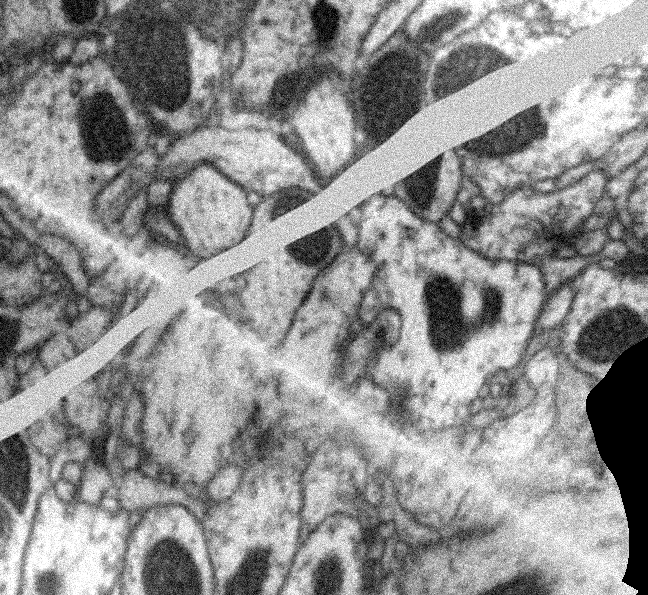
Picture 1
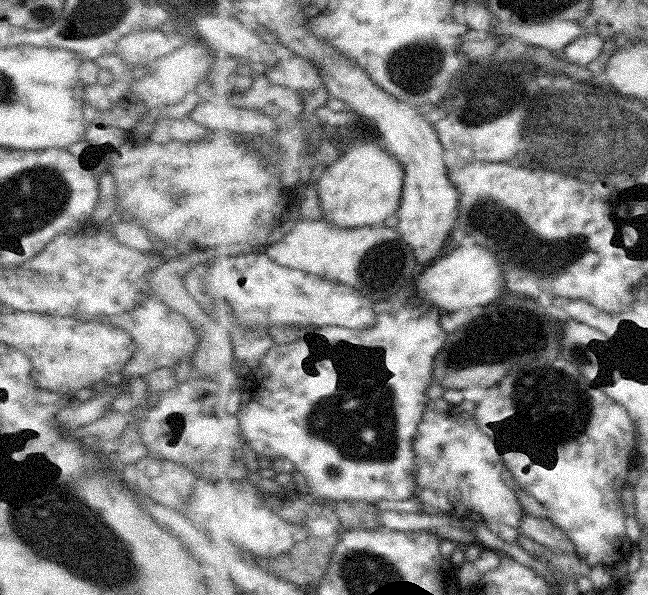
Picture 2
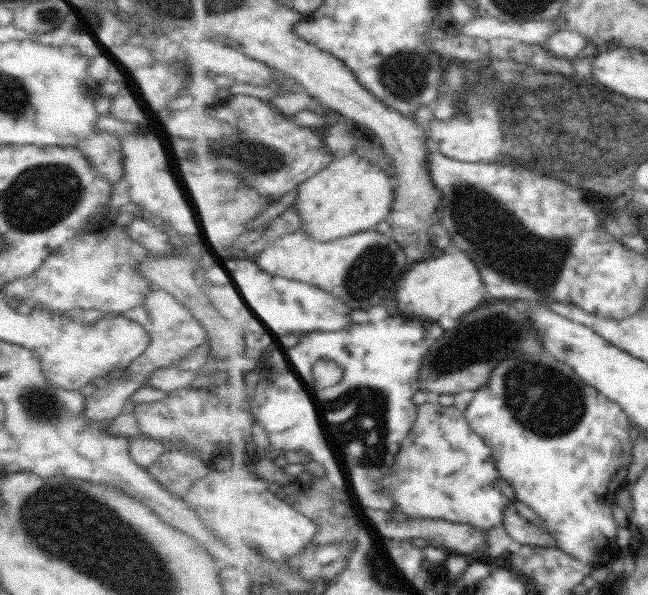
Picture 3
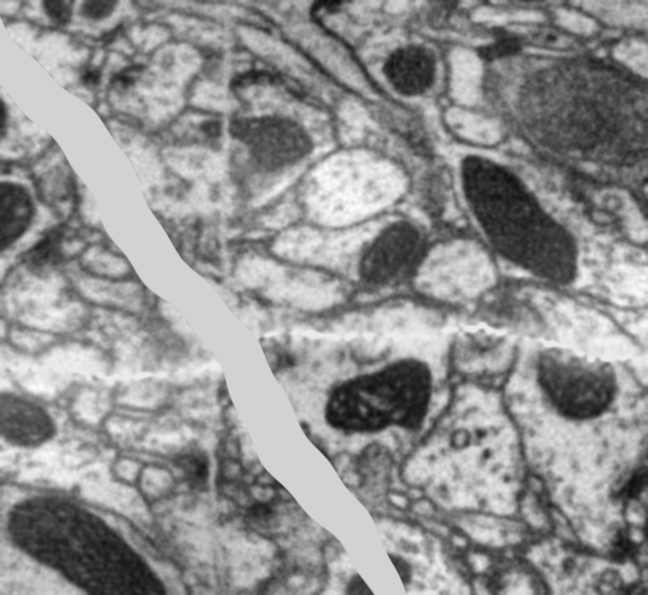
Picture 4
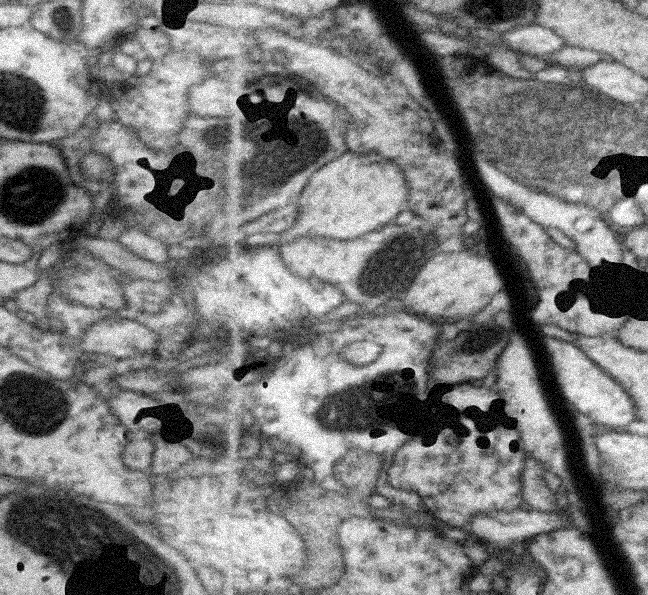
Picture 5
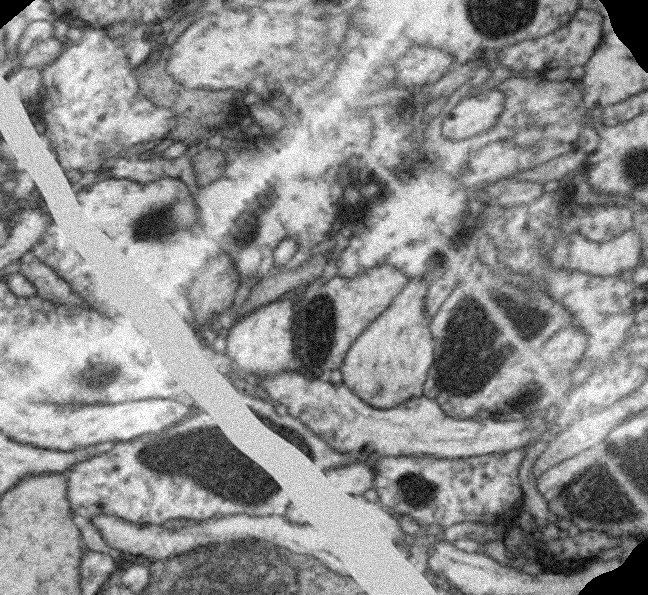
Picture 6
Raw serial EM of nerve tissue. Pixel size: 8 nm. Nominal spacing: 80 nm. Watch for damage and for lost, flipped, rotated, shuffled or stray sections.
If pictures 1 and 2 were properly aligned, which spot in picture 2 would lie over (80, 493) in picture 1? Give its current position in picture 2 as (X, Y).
(90, 90)

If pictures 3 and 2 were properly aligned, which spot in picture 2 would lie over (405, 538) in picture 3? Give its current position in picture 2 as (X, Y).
(417, 530)

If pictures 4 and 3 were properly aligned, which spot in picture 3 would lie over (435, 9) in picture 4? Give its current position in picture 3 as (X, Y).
(424, 19)

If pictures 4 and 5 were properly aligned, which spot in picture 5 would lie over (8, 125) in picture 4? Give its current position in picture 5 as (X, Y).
(44, 107)

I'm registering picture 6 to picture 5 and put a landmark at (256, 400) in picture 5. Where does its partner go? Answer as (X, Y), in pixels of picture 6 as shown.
(334, 146)

